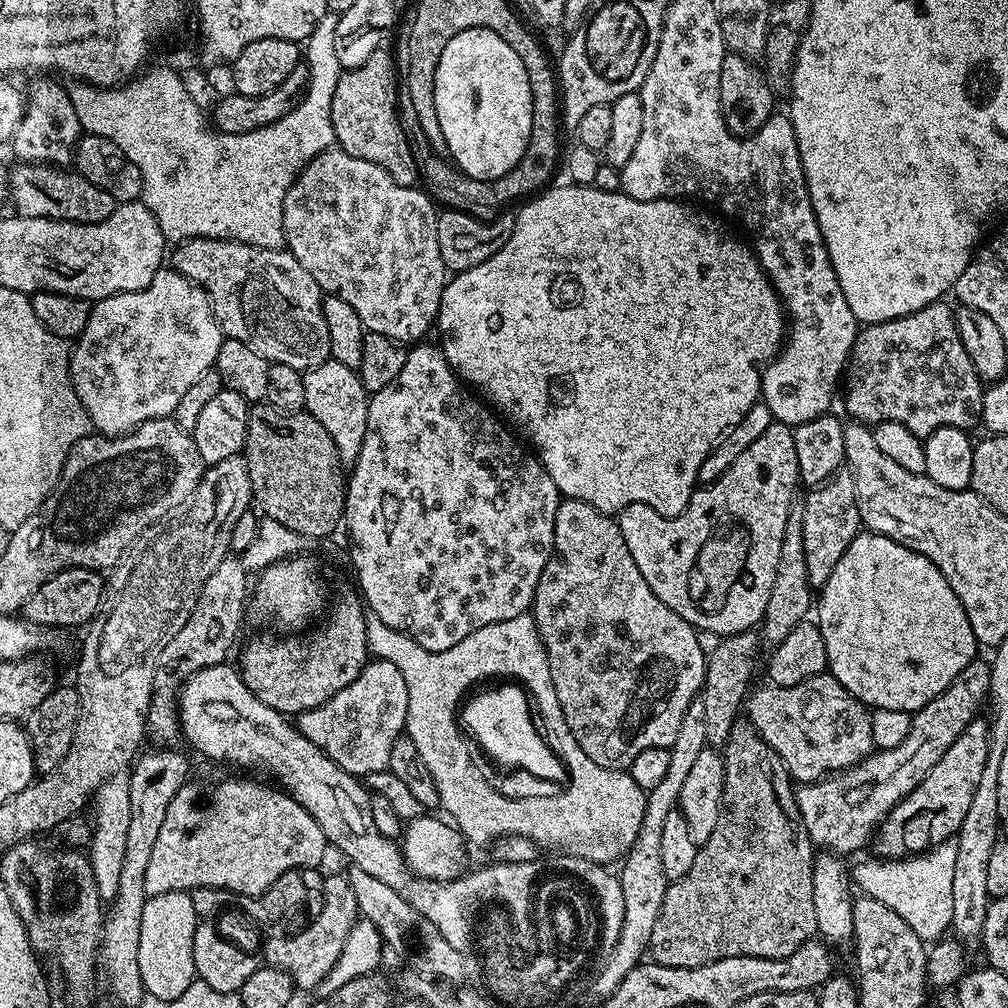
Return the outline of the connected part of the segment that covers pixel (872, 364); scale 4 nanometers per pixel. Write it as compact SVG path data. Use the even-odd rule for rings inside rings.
M937 302L922 306L914 314L894 318L890 322L878 322L861 327L852 347L850 363L846 368L848 393L844 396L844 408L851 419L869 426L881 424L884 420L906 426L915 436L926 438L939 428L963 428L972 430L980 424L982 398L985 385L958 338L958 326L953 305Z

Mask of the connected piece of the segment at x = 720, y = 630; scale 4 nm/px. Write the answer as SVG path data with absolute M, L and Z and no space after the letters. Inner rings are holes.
M774 422L770 426L766 426L765 432L753 444L746 446L746 450L742 450L742 454L738 454L738 458L734 458L732 465L717 480L713 480L711 484L697 487L696 491L692 493L686 510L680 516L668 520L665 516L659 516L650 506L631 504L619 512L618 523L622 530L622 538L626 538L630 558L634 558L634 562L638 562L638 570L642 570L642 578L646 578L650 590L654 590L654 594L658 594L658 598L662 598L662 602L666 602L666 606L670 606L670 610L674 610L674 614L681 616L686 623L691 624L701 633L713 632L713 637L716 638L737 636L740 632L755 629L761 623L766 604L770 599L770 592L774 587L774 574L778 567L779 551L782 547L783 534L786 531L787 516L794 507L792 495L795 494L799 484L800 471L798 470L798 453L794 451L794 431L787 424Z

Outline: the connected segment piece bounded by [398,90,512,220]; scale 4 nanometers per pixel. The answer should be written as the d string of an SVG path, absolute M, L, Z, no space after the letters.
M406 90L399 93L398 111L400 125L408 139L410 150L415 156L422 158L418 164L422 184L430 193L433 201L439 202L441 205L444 203L443 207L453 212L465 212L467 216L472 216L475 220L495 220L505 211L504 204L508 204L512 200L511 194L504 189L505 181L470 178L466 173L460 171L451 159L433 152L426 134L422 134L422 126L418 126L418 113L414 110L414 102L410 102L410 94Z

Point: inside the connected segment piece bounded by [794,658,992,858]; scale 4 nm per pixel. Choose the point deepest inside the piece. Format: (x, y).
(842, 812)

